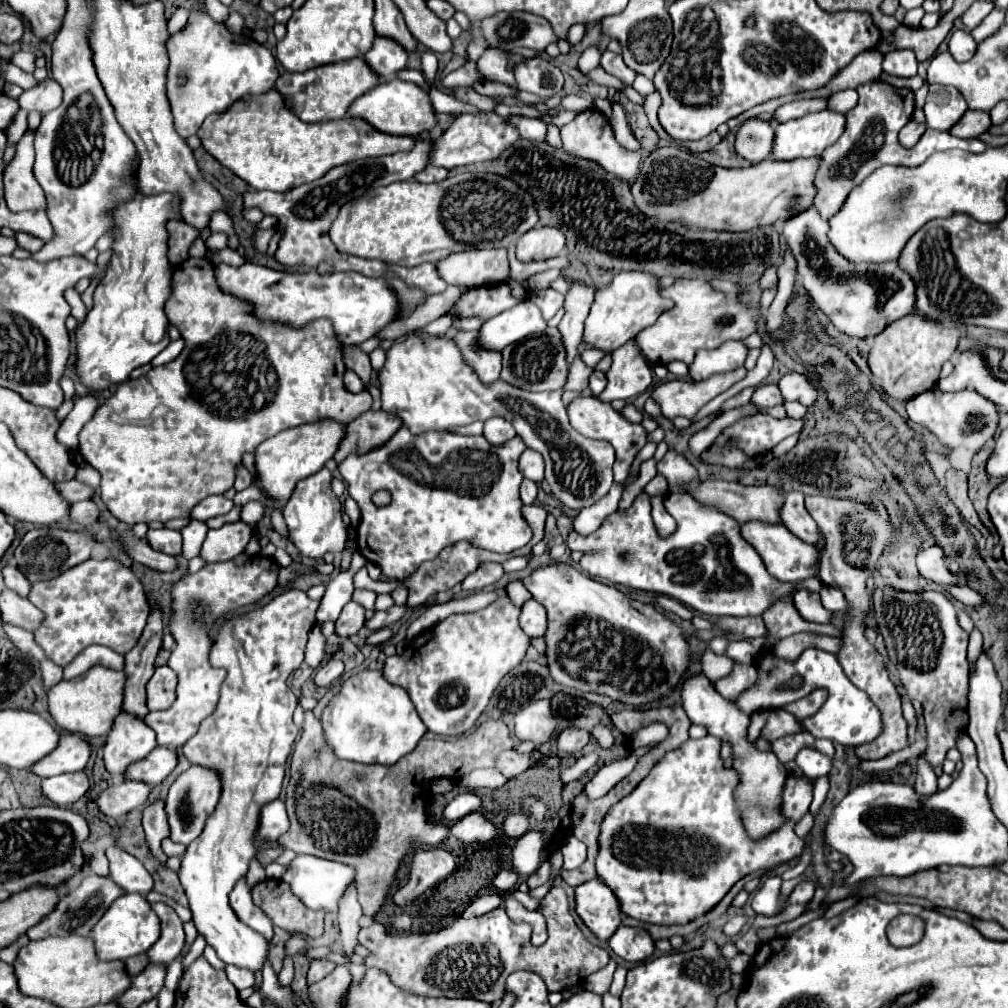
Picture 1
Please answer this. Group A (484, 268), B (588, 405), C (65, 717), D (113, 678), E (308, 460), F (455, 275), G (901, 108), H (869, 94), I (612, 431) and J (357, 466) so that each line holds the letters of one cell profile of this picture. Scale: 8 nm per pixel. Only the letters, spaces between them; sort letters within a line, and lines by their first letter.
A F
B I
C D
E
G H
J

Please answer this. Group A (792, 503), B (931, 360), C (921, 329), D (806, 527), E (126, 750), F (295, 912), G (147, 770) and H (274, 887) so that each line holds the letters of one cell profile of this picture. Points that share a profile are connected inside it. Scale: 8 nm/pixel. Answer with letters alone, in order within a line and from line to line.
A D
B C
E
F H
G

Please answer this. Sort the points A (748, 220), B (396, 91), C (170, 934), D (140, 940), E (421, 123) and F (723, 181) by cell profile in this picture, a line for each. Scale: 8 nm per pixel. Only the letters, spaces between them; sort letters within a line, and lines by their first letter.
A F
B E
C
D

